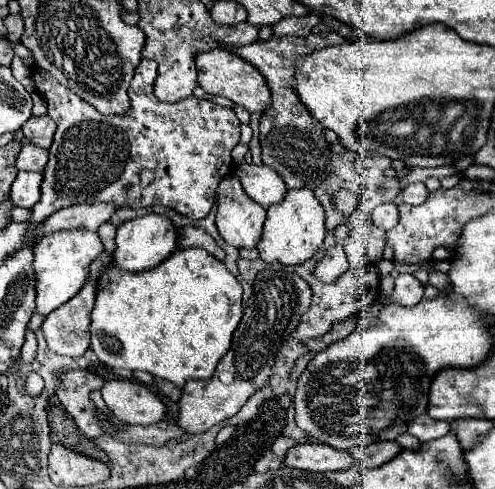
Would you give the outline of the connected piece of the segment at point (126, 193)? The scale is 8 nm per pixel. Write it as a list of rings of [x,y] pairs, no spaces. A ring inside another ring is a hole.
[[[142,58],[142,62],[138,64],[136,74],[134,74],[134,78],[132,78],[132,82],[130,82],[130,88],[128,88],[128,96],[130,96],[130,100],[132,100],[132,108],[130,108],[126,114],[122,114],[122,116],[102,116],[94,106],[90,106],[86,100],[78,98],[72,90],[68,90],[66,86],[62,86],[60,82],[56,82],[56,80],[54,80],[46,70],[42,70],[42,68],[34,68],[32,80],[34,80],[36,90],[40,92],[40,96],[46,100],[46,104],[48,104],[48,116],[58,124],[58,130],[56,130],[56,134],[54,134],[54,146],[50,146],[50,160],[48,160],[46,170],[44,170],[42,198],[34,204],[34,208],[30,208],[30,224],[34,224],[34,226],[42,224],[50,214],[58,212],[60,208],[66,208],[66,206],[72,206],[72,204],[92,204],[92,202],[96,202],[96,200],[100,200],[100,202],[116,202],[118,206],[130,206],[130,208],[146,208],[146,206],[160,204],[160,206],[168,206],[168,208],[176,210],[176,212],[182,214],[182,216],[188,216],[190,220],[200,220],[200,218],[204,218],[204,216],[210,212],[210,208],[212,208],[214,202],[216,202],[216,188],[218,188],[220,180],[222,180],[228,172],[234,170],[234,162],[232,162],[232,156],[230,156],[230,154],[232,154],[232,148],[240,142],[240,120],[236,118],[236,114],[234,114],[232,108],[222,108],[222,106],[212,104],[212,102],[206,100],[206,98],[198,100],[198,98],[194,98],[194,96],[188,96],[188,98],[184,98],[184,100],[180,100],[180,102],[174,102],[174,104],[158,100],[158,98],[154,96],[154,90],[152,90],[152,84],[154,84],[154,80],[156,80],[156,62],[154,62],[154,60],[146,60],[146,58]]]

